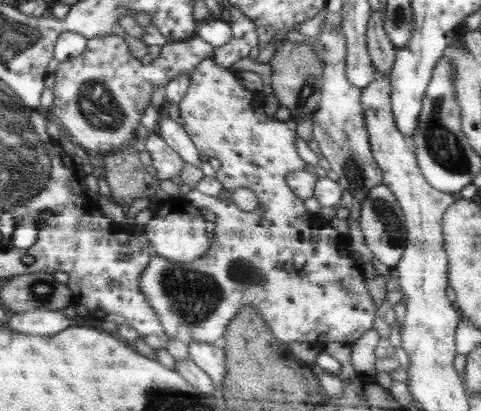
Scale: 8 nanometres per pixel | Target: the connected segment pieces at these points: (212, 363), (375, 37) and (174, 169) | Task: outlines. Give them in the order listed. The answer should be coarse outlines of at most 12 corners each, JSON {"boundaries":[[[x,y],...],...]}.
{"boundaries":[[[220,343],[188,345],[192,359],[221,386],[226,376]],[[371,12],[367,49],[375,72],[389,77],[397,49],[383,29],[385,14]],[[157,133],[146,138],[157,180],[178,176],[182,157]]]}

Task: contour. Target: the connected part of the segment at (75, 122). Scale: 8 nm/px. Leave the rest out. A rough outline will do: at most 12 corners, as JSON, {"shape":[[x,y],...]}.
{"shape":[[122,36],[59,62],[48,109],[76,144],[122,149],[152,92],[213,46],[166,43],[144,66]]}

